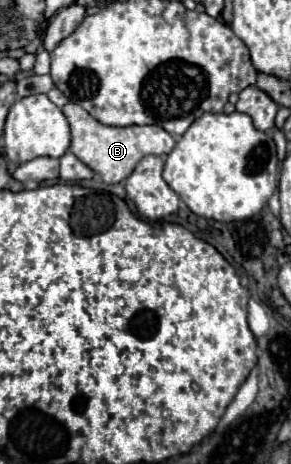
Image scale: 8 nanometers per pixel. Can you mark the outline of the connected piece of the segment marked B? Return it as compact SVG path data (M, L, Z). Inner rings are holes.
M68 103L62 107L70 129L72 129L72 143L70 151L84 161L94 173L102 177L104 183L120 183L124 181L136 167L136 163L146 155L168 155L176 141L174 137L158 125L128 125L128 127L110 127L98 123L90 113L86 113L80 105Z

